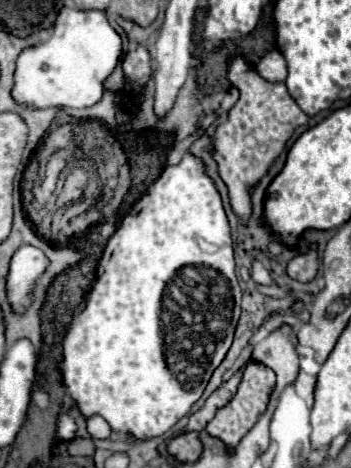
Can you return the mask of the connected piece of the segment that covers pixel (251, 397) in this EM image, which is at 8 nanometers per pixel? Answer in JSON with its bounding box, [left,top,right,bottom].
[205,363,275,451]

